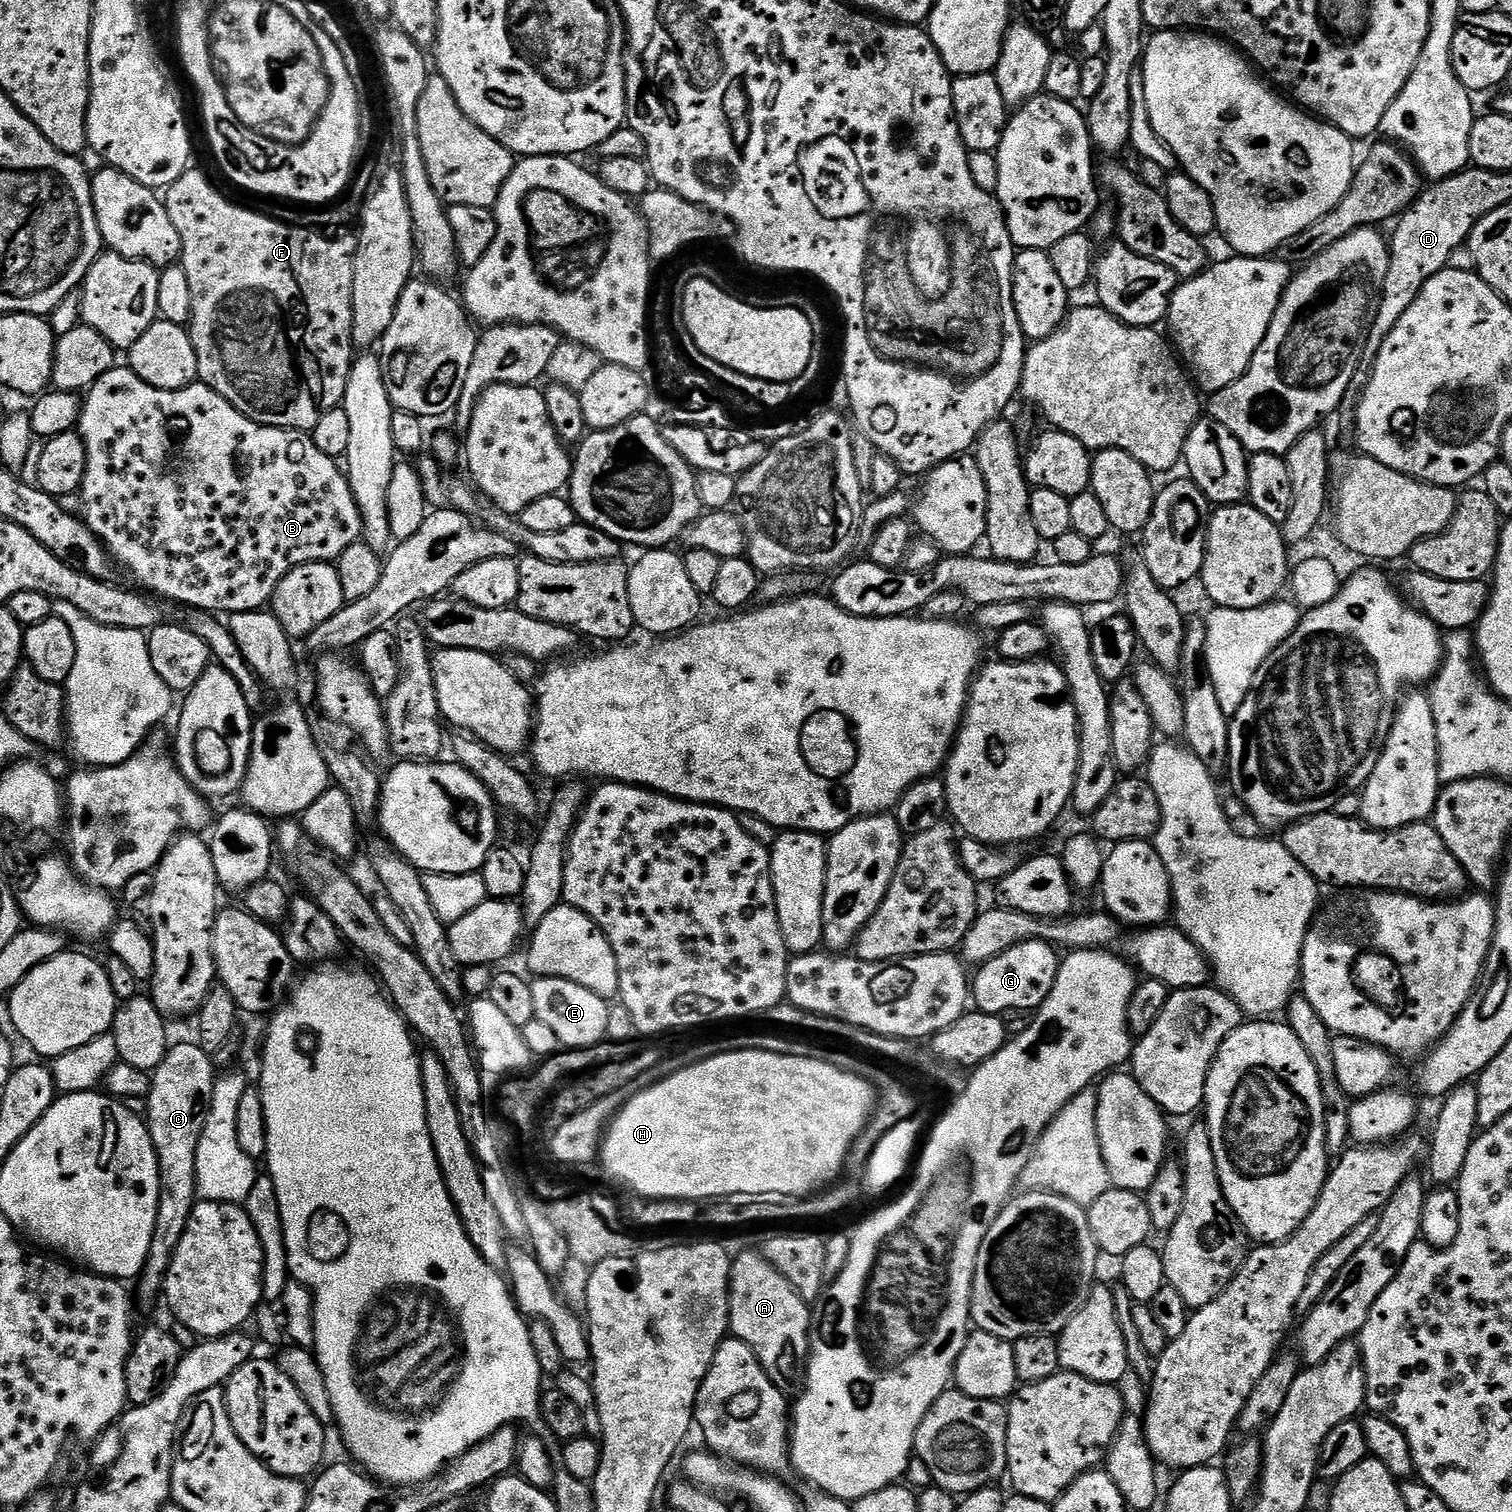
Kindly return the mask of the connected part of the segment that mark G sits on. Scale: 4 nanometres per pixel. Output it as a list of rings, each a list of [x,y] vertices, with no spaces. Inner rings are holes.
[[[1027,940],[975,969],[970,980],[970,1000],[979,1011],[995,1016],[1016,1012],[1019,1008],[1035,1010],[1044,1003],[1058,978],[1061,957],[1053,945],[1044,940]]]

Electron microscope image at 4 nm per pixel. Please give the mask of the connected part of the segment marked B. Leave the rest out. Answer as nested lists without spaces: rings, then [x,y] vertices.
[[[127,366],[111,368],[109,372],[102,374],[102,378],[98,378],[98,382],[94,382],[92,387],[87,389],[86,395],[82,400],[78,431],[80,437],[84,440],[84,445],[86,446],[86,474],[84,475],[84,481],[80,483],[80,491],[78,493],[78,501],[80,500],[81,506],[84,507],[84,512],[82,511],[82,519],[84,523],[88,525],[88,529],[104,544],[113,561],[115,561],[123,571],[125,568],[125,570],[141,584],[137,584],[141,589],[147,590],[149,593],[155,594],[157,597],[163,598],[165,601],[173,602],[172,600],[177,600],[180,604],[189,604],[189,606],[192,607],[192,610],[199,610],[209,614],[259,612],[269,603],[269,601],[271,601],[274,590],[278,586],[278,582],[282,582],[282,578],[286,578],[286,574],[290,574],[290,570],[294,570],[303,564],[334,562],[342,554],[342,550],[346,550],[346,546],[357,543],[357,541],[363,537],[364,527],[362,526],[362,518],[360,517],[358,506],[354,502],[354,494],[348,485],[347,475],[342,471],[341,465],[340,468],[336,465],[339,463],[337,463],[333,457],[322,454],[318,450],[318,446],[314,446],[311,435],[295,431],[291,428],[267,428],[265,424],[254,422],[250,418],[243,416],[242,413],[231,404],[231,402],[226,398],[219,396],[213,388],[207,388],[205,384],[197,382],[190,385],[189,388],[183,388],[177,392],[158,390],[154,386],[142,382],[142,378],[138,378],[138,374],[134,374],[131,368]]]

